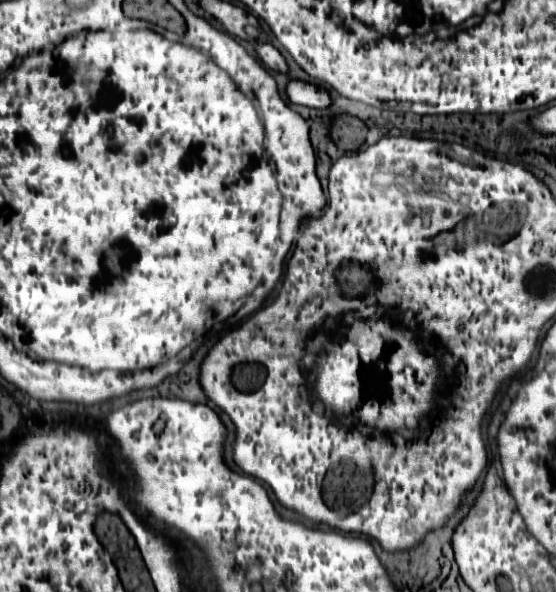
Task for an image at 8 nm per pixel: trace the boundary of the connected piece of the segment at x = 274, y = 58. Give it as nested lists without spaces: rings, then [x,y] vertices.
[[[258,44],[256,46],[256,52],[258,52],[258,56],[262,58],[262,62],[268,68],[272,68],[276,72],[284,72],[284,74],[288,72],[288,64],[286,64],[284,56],[274,46],[270,46],[270,44]]]

